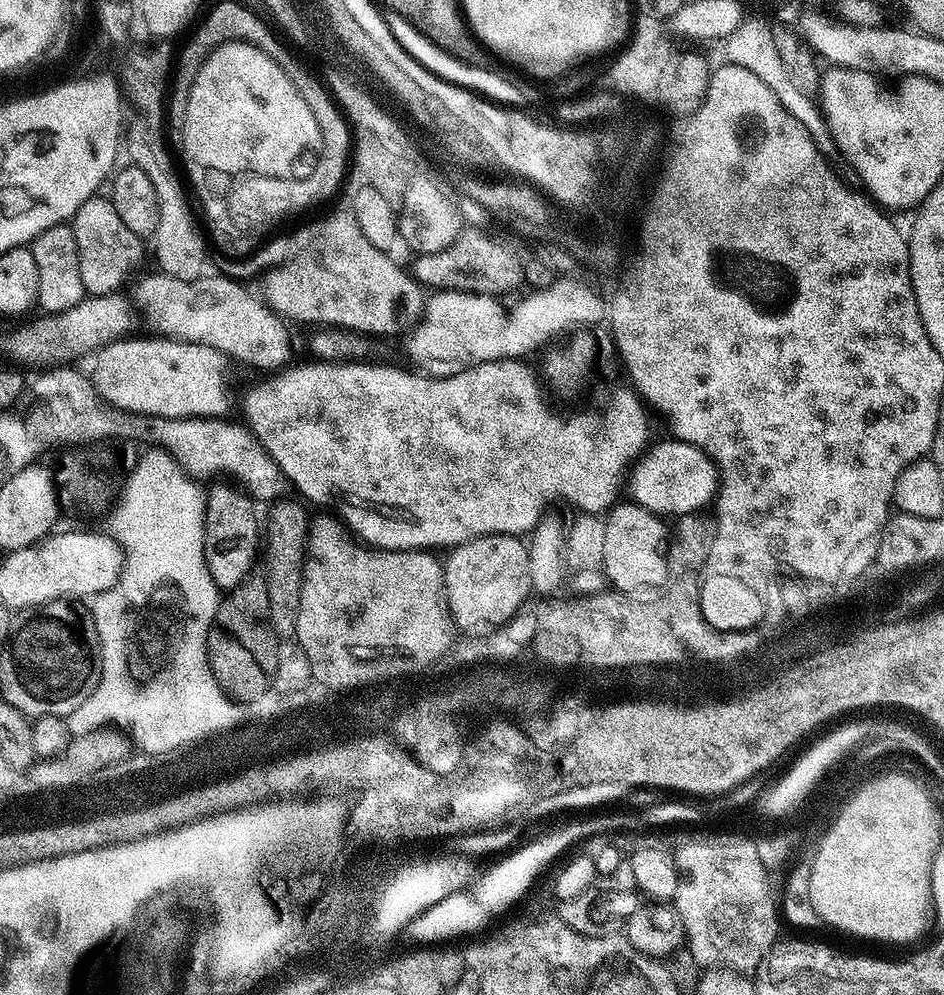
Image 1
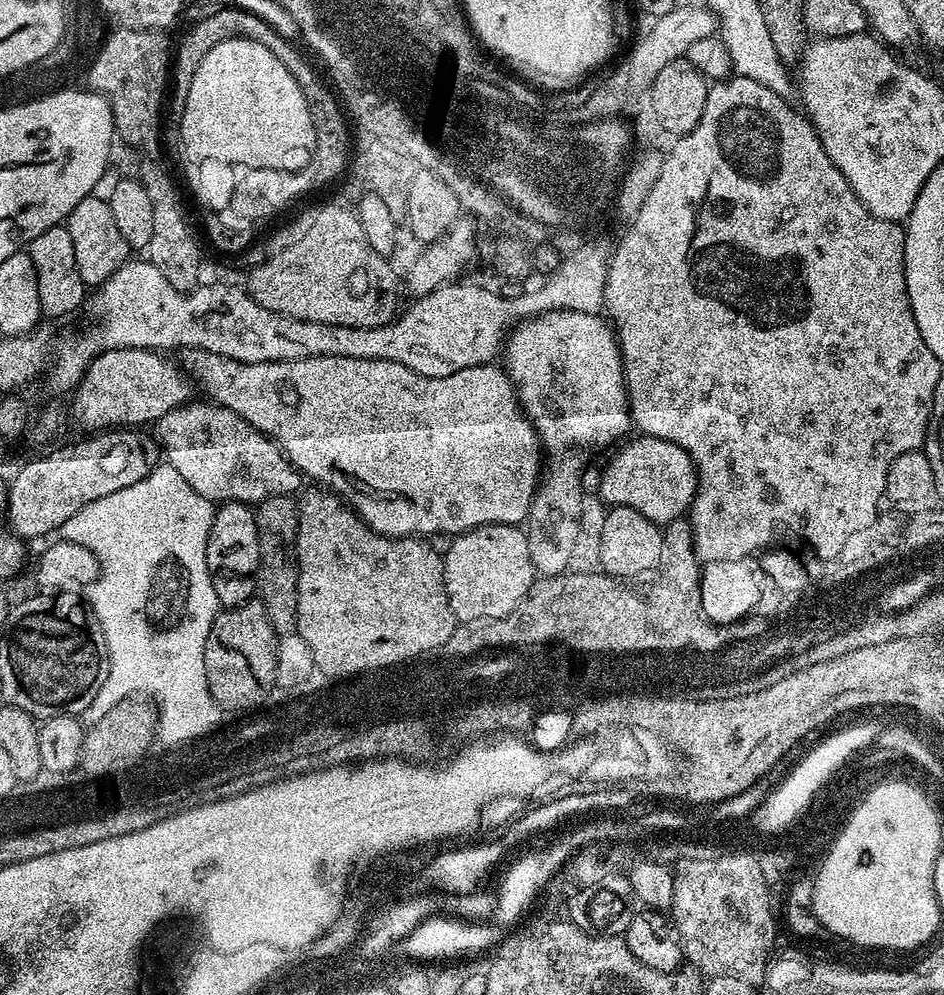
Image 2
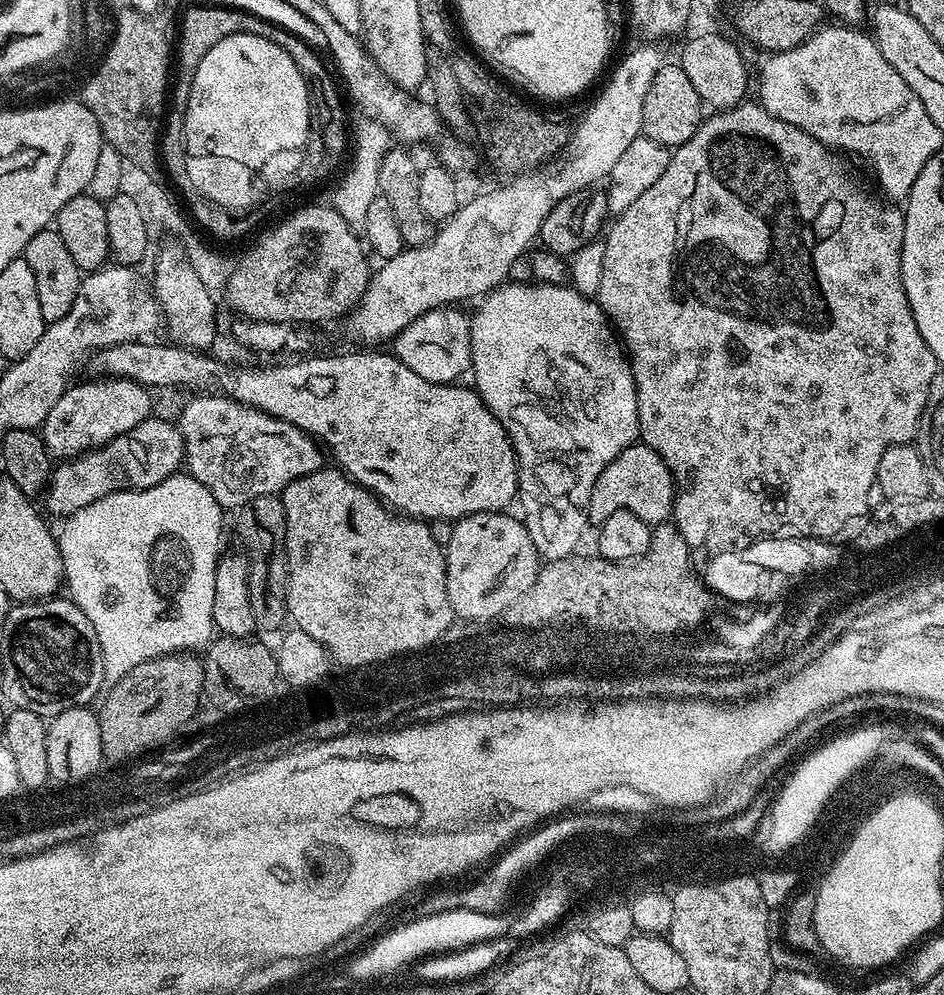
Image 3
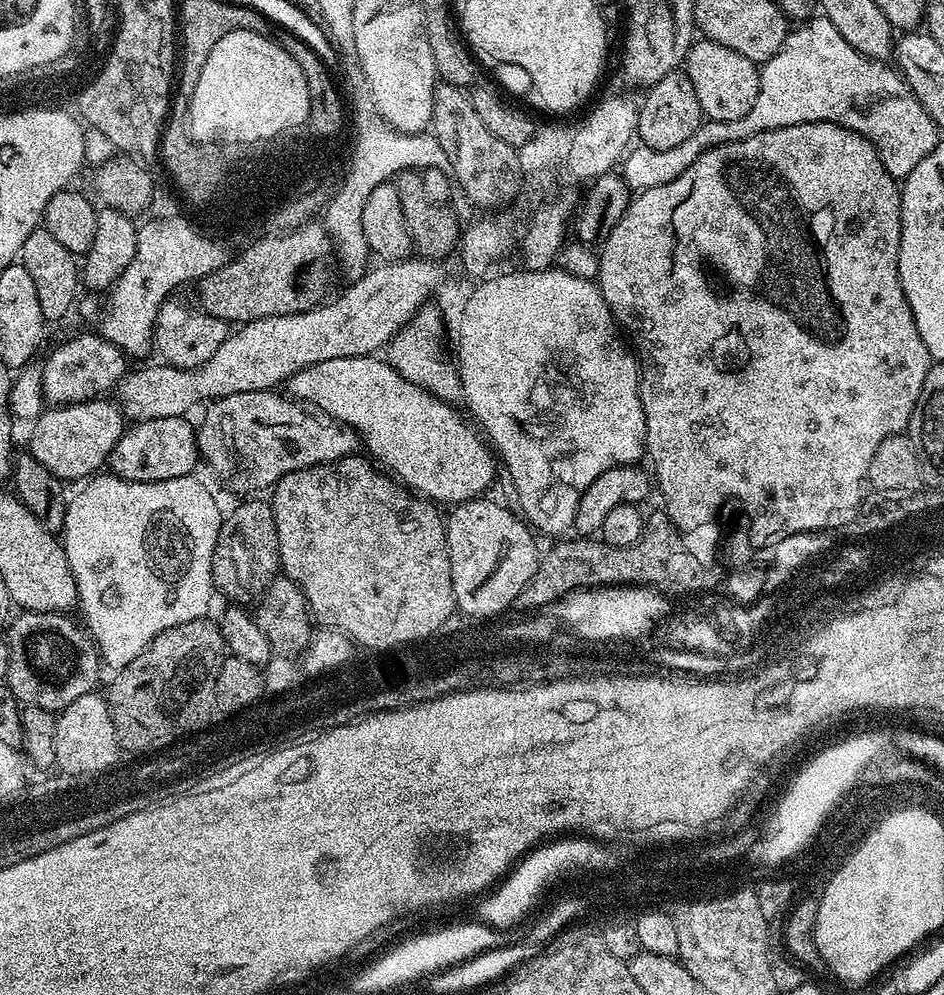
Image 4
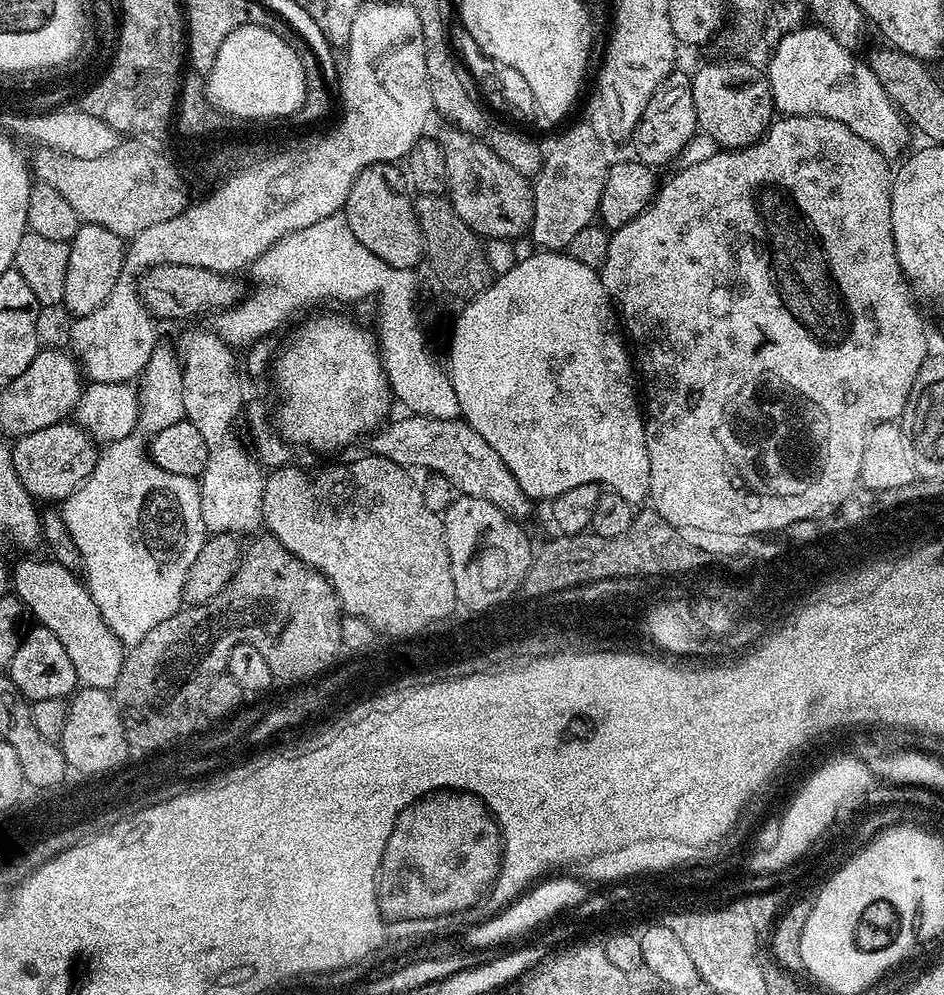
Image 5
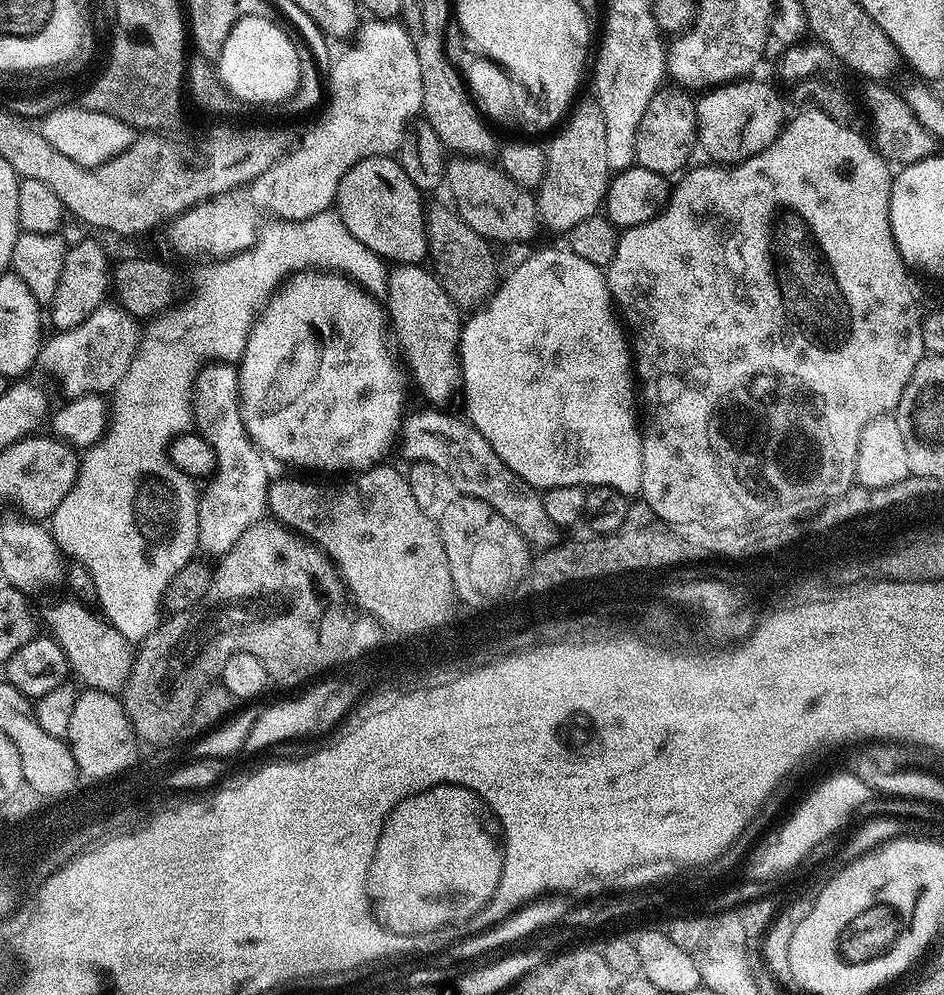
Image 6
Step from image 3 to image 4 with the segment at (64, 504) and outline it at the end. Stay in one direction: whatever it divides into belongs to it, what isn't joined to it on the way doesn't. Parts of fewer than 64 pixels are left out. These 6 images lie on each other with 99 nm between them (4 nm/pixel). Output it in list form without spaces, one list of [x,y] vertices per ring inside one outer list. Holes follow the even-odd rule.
[[[184,416],[154,418],[133,423],[118,438],[110,457],[111,475],[130,482],[162,482],[163,480],[183,480],[191,477],[196,468],[196,460],[201,459],[196,447],[196,428]]]

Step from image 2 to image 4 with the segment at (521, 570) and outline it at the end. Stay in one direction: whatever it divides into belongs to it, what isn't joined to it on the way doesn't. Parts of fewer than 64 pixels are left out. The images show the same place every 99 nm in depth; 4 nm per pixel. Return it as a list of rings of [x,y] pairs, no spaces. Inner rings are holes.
[[[477,498],[455,505],[446,516],[452,589],[457,609],[464,616],[503,608],[520,585],[534,575],[539,564],[535,554],[541,549],[533,529],[515,511],[512,513],[488,499]]]

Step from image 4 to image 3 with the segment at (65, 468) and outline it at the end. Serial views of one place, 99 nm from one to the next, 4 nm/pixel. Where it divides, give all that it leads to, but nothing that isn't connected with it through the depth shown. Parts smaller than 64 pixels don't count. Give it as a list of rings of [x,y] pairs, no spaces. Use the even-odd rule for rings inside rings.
[[[108,378],[100,383],[104,384],[73,383],[64,389],[62,398],[54,402],[54,410],[46,414],[42,435],[44,445],[53,457],[75,458],[93,448],[103,448],[153,415],[152,396],[148,393],[151,391],[137,380]]]

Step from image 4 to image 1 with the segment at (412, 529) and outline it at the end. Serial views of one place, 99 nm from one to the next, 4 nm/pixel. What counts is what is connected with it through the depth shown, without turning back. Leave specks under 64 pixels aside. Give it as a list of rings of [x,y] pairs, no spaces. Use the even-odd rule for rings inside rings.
[[[316,514],[311,517],[310,527],[313,533],[314,558],[308,565],[307,584],[304,587],[303,612],[298,614],[298,626],[294,637],[295,643],[309,660],[309,670],[312,679],[324,684],[351,685],[364,683],[366,680],[376,680],[380,677],[396,675],[399,672],[412,672],[412,668],[420,668],[420,664],[428,664],[432,656],[440,656],[444,652],[444,644],[449,644],[454,637],[452,615],[448,609],[448,595],[444,592],[444,565],[428,550],[414,552],[385,552],[383,550],[369,550],[363,543],[357,542],[350,535],[347,528],[335,515]]]

